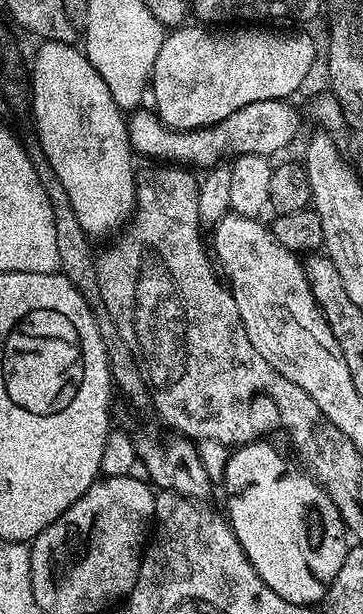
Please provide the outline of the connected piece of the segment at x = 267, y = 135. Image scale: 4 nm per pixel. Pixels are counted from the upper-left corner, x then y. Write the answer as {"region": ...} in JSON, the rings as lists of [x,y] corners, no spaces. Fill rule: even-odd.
{"region":[[[286,100],[252,102],[228,114],[228,118],[213,124],[211,128],[197,128],[192,132],[177,132],[174,128],[167,128],[153,111],[142,111],[135,111],[128,120],[131,149],[139,157],[155,156],[158,159],[155,161],[158,162],[177,162],[182,166],[202,168],[201,170],[221,165],[222,156],[237,158],[256,154],[267,158],[273,157],[273,152],[284,151],[298,132],[298,112]]]}

